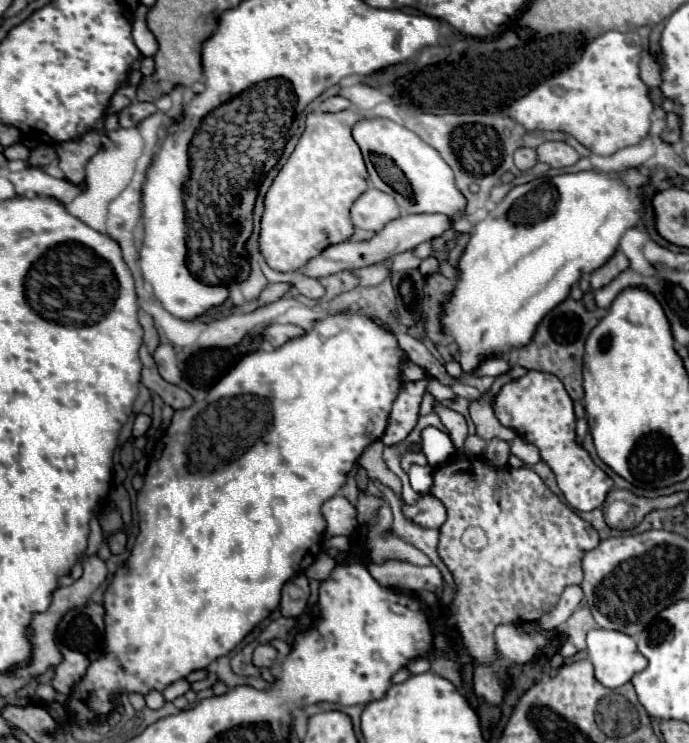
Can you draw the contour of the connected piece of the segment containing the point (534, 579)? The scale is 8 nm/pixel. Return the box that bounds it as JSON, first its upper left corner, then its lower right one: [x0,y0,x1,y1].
[430,403,600,705]

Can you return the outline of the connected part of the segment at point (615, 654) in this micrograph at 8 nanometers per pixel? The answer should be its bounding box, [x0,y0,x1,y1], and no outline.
[586,629,648,687]

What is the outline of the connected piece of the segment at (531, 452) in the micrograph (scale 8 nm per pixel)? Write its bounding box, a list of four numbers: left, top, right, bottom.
[510,437,540,465]

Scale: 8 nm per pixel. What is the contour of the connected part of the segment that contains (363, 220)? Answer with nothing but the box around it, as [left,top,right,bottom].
[352,189,400,231]

